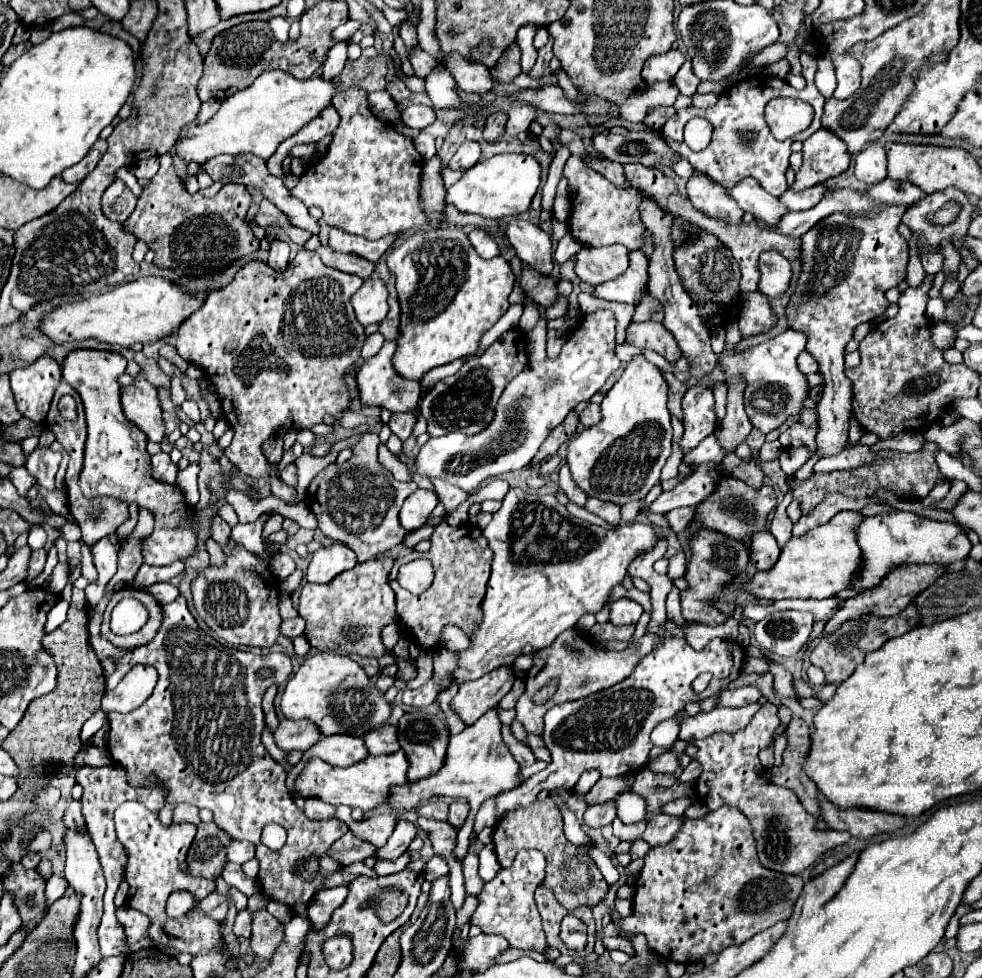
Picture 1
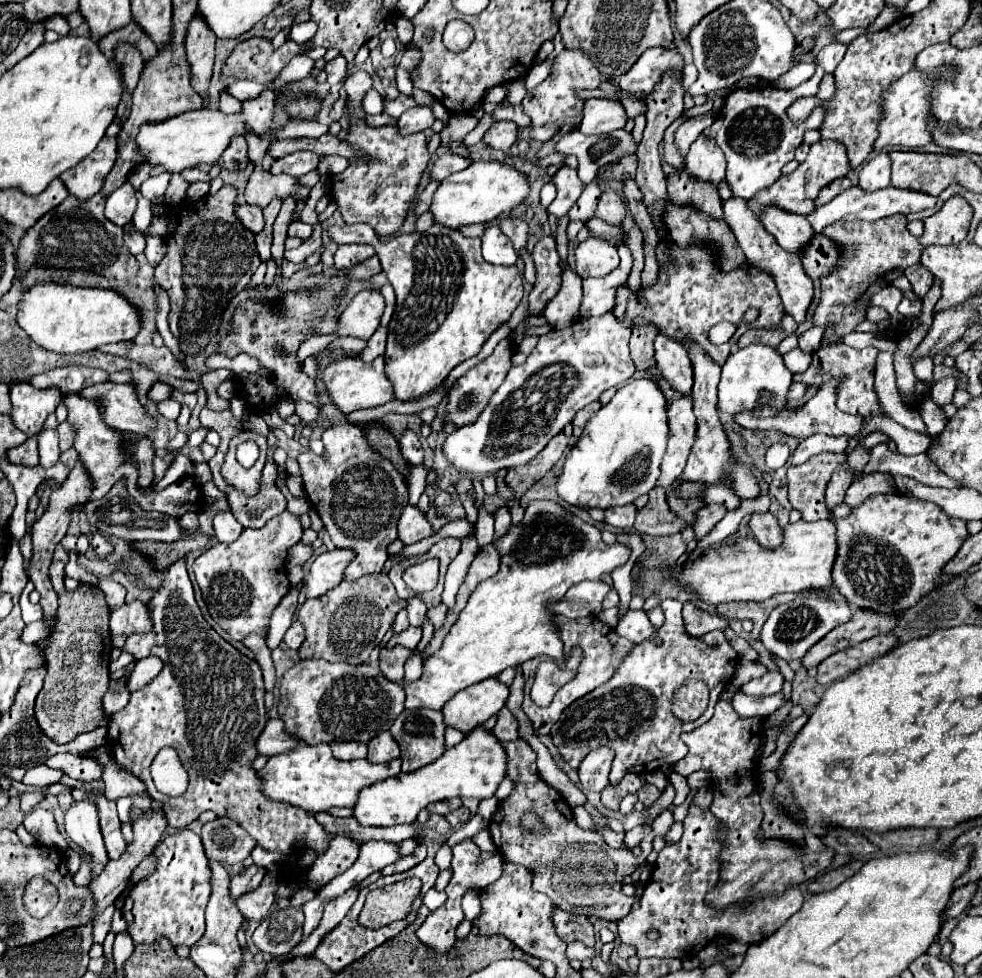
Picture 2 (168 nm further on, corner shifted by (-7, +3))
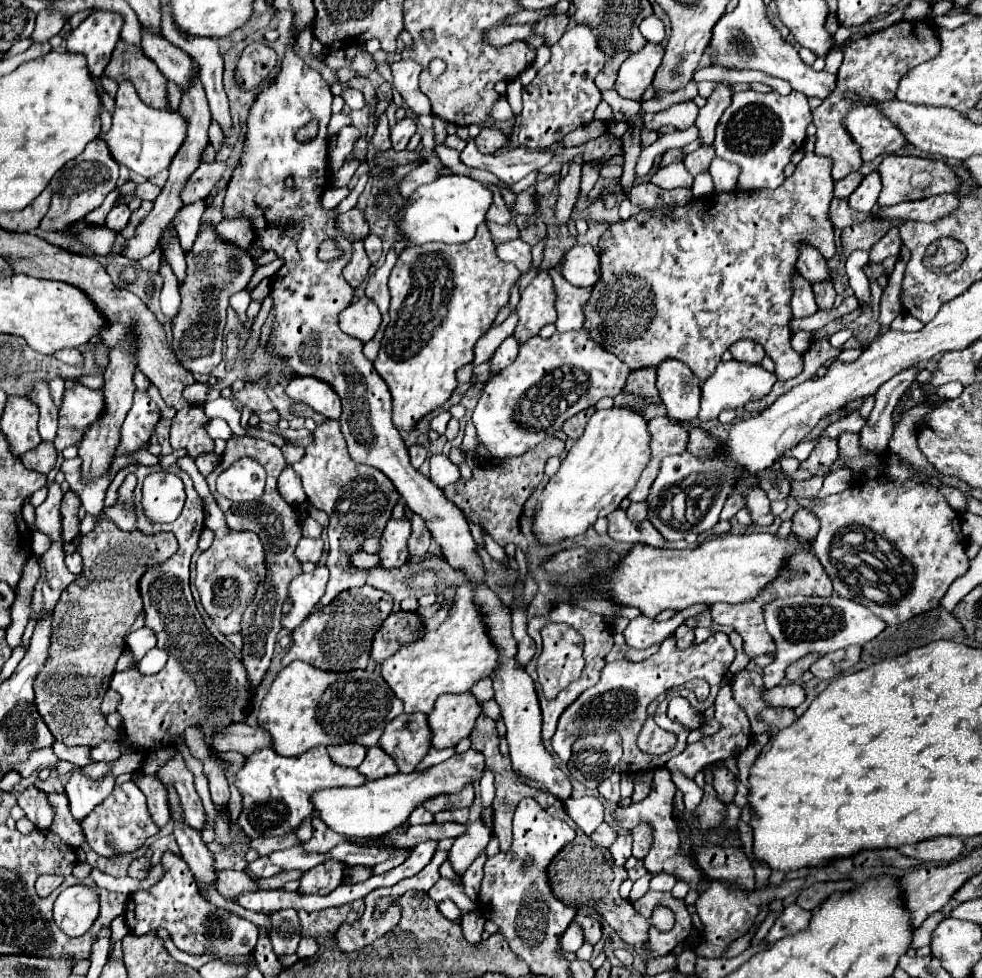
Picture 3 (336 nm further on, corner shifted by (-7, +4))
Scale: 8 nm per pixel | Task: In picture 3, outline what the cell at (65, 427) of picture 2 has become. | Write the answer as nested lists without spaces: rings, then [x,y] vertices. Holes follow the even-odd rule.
[[[77,385],[71,391],[65,391],[63,405],[59,409],[59,431],[55,437],[55,449],[63,451],[69,445],[79,445],[83,439],[83,431],[95,419],[99,419],[103,411],[103,391],[89,389],[85,385]]]

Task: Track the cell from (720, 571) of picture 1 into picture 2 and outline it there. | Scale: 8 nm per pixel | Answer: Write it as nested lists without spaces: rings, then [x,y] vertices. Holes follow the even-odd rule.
[[[693,604],[683,606],[683,624],[685,624],[685,632],[693,638],[701,638],[707,632],[727,628],[727,622],[723,618],[719,618],[717,614],[709,614],[705,610],[699,610]]]

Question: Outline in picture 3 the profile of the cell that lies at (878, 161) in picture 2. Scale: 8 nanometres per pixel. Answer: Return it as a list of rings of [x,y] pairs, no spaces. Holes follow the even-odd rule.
[[[873,171],[869,173],[863,183],[857,187],[855,193],[851,193],[849,197],[849,207],[855,211],[863,211],[863,213],[871,213],[877,207],[877,197],[881,191],[881,183],[879,183],[879,173]]]

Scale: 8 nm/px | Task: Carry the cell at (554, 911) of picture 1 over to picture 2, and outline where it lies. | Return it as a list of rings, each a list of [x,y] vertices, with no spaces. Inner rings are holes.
[[[555,908],[555,912],[553,912],[553,924],[557,926],[557,932],[559,932],[559,936],[565,942],[579,940],[585,946],[595,946],[593,924],[589,922],[587,916],[569,914],[569,912],[563,912],[563,910]]]

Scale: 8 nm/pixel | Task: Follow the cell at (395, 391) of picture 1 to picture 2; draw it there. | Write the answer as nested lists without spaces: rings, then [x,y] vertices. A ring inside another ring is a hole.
[[[383,356],[375,358],[369,364],[363,362],[361,358],[343,358],[337,362],[331,362],[325,370],[321,370],[321,380],[325,382],[331,402],[343,414],[349,414],[349,412],[355,412],[361,408],[381,406],[395,398],[391,392],[391,382],[387,380],[387,376],[383,376]]]

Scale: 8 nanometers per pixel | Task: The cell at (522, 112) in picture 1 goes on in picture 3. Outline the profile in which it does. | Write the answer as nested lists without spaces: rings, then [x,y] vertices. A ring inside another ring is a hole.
[[[575,25],[569,29],[559,43],[551,47],[551,61],[537,71],[537,77],[523,89],[523,113],[521,113],[521,125],[519,125],[519,143],[529,149],[545,149],[563,139],[563,135],[571,133],[573,129],[589,123],[593,119],[593,113],[597,105],[601,103],[601,91],[595,85],[595,75],[603,69],[605,55],[597,47],[597,39],[591,33],[587,25]]]

